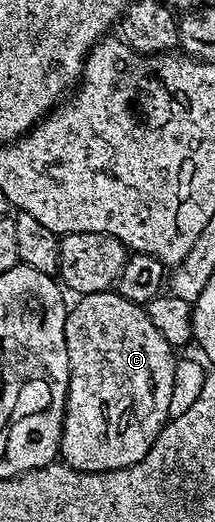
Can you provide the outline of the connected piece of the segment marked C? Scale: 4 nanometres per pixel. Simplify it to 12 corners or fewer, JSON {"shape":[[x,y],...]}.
{"shape":[[143,305],[67,311],[60,456],[131,468],[170,420],[176,352]]}

